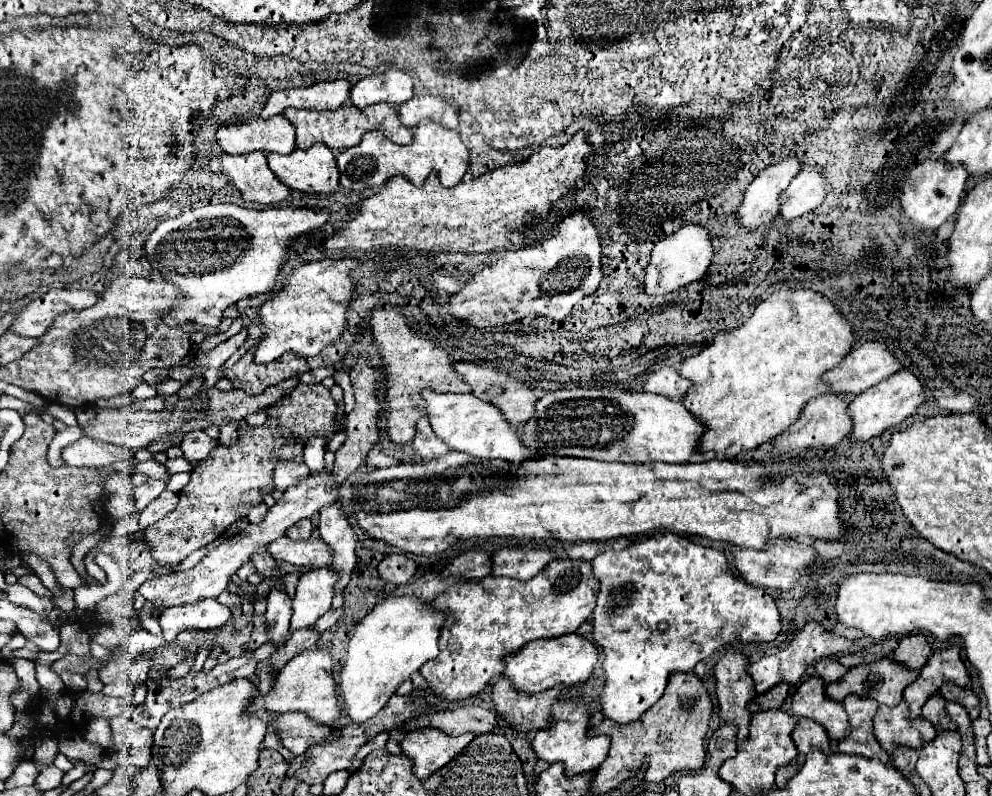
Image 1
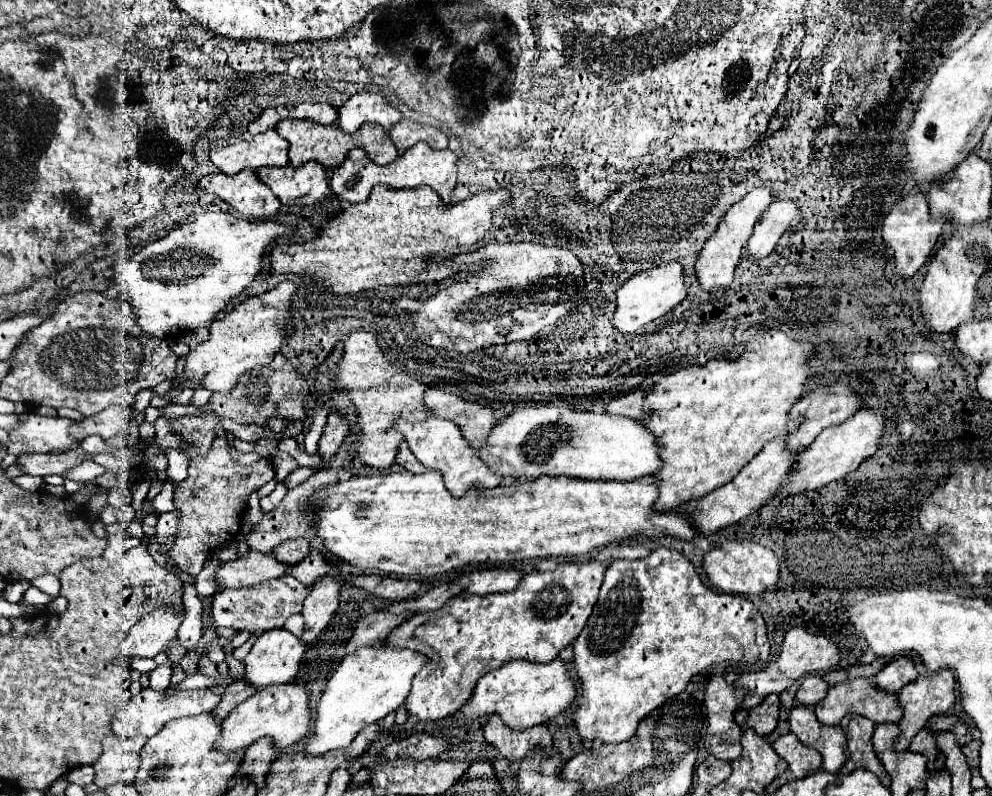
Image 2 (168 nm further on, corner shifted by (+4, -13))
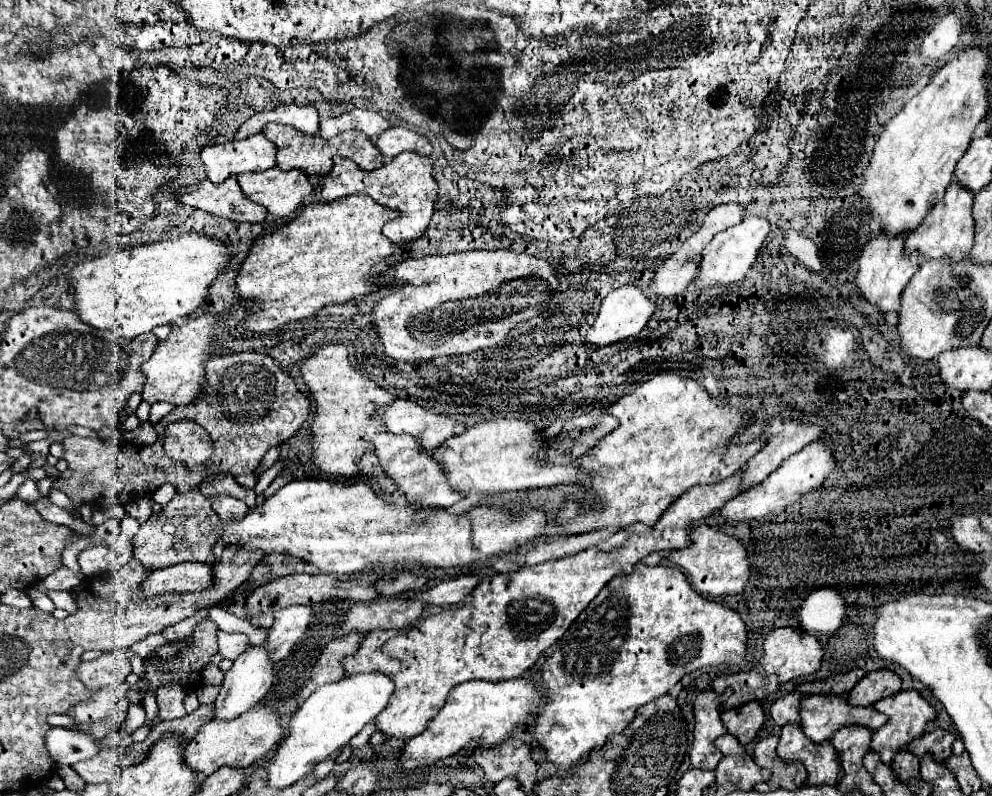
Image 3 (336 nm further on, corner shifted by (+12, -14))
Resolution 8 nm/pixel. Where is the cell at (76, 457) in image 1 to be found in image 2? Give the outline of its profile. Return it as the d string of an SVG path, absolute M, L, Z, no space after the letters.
M78 447L68 453L52 453L52 455L24 455L18 457L18 465L26 475L62 475L68 469L76 467L86 459L86 453Z

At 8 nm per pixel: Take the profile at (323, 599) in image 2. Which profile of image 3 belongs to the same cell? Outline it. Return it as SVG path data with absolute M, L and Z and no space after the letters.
M288 606L278 610L274 624L268 630L264 646L272 650L272 662L278 662L290 654L290 650L304 638L312 618L312 606Z

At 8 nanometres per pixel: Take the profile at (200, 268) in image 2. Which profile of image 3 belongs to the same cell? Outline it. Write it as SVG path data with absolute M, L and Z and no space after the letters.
M184 232L172 234L154 244L140 244L128 250L98 256L94 260L86 260L78 264L69 275L69 283L76 295L76 314L82 322L104 328L122 336L126 340L136 338L138 334L152 332L156 326L166 326L176 322L178 318L190 316L196 308L208 302L210 288L220 274L226 274L226 268L232 260L232 244L230 240L210 238L202 232Z

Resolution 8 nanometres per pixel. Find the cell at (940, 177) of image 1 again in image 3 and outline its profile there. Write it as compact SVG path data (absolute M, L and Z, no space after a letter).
M878 234L864 246L862 256L860 256L860 270L858 270L858 276L856 276L856 284L862 292L862 296L870 304L878 306L882 312L898 310L900 294L918 270L920 252L906 254L904 252L904 238L906 238L904 234L896 234L894 238L888 238L886 234Z

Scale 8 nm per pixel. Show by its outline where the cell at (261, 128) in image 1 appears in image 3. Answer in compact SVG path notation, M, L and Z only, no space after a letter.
M260 132L244 140L228 140L224 144L204 146L200 150L200 158L208 180L220 184L228 176L262 172L276 166L276 146Z

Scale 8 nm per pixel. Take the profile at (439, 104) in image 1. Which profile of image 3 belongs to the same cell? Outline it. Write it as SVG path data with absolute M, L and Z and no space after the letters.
M394 126L394 128L388 128L386 132L382 132L376 138L376 146L382 152L382 156L386 156L386 158L394 158L404 150L414 150L422 156L430 156L430 152L432 152L432 144L426 136L400 128L400 126Z

